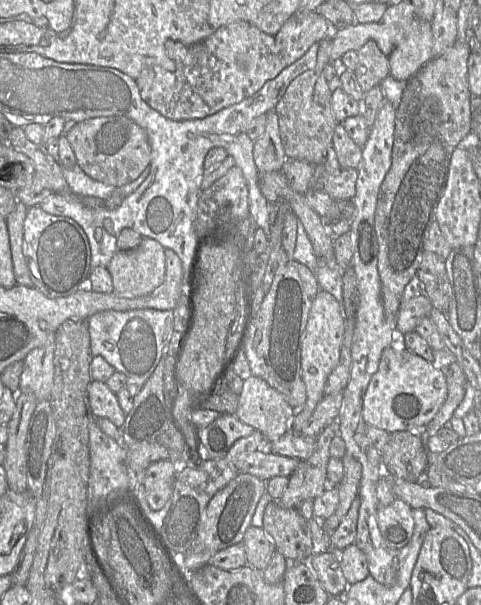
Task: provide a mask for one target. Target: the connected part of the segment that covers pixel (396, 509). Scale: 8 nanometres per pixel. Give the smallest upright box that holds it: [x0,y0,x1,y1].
[377,498,413,550]

